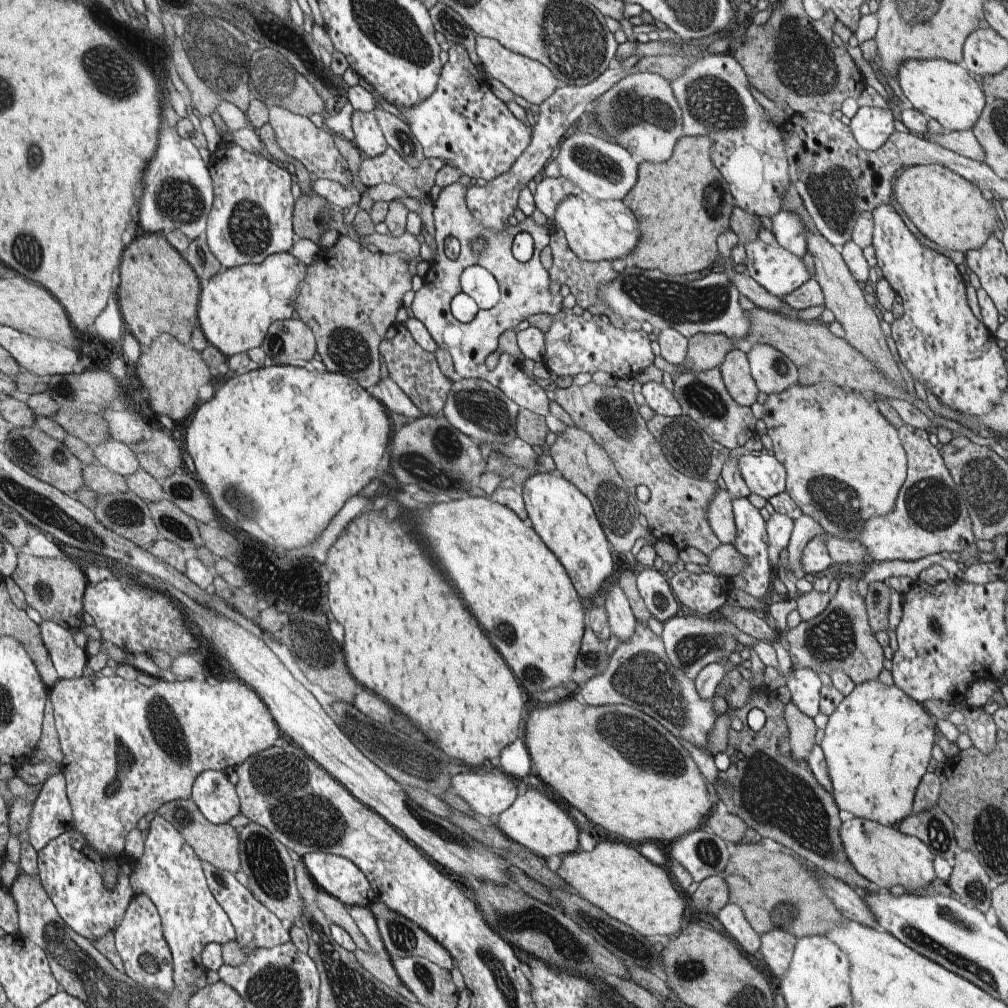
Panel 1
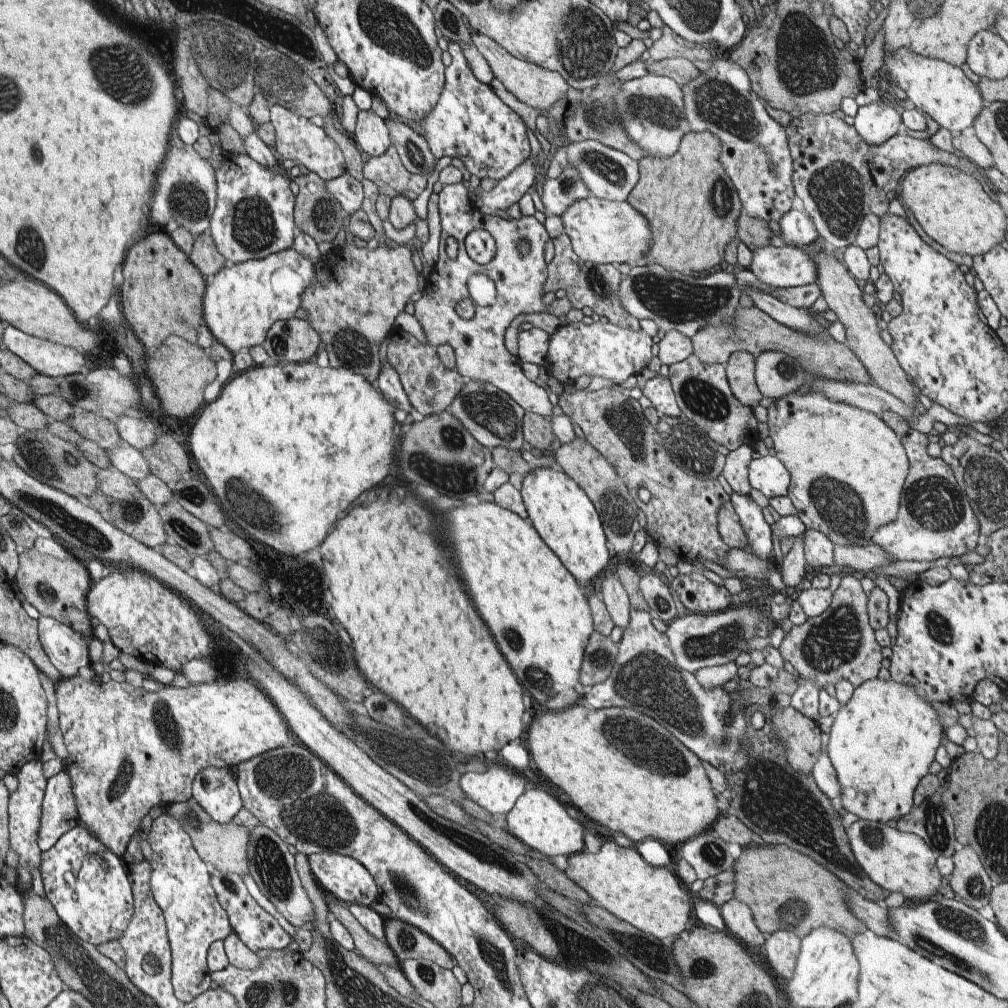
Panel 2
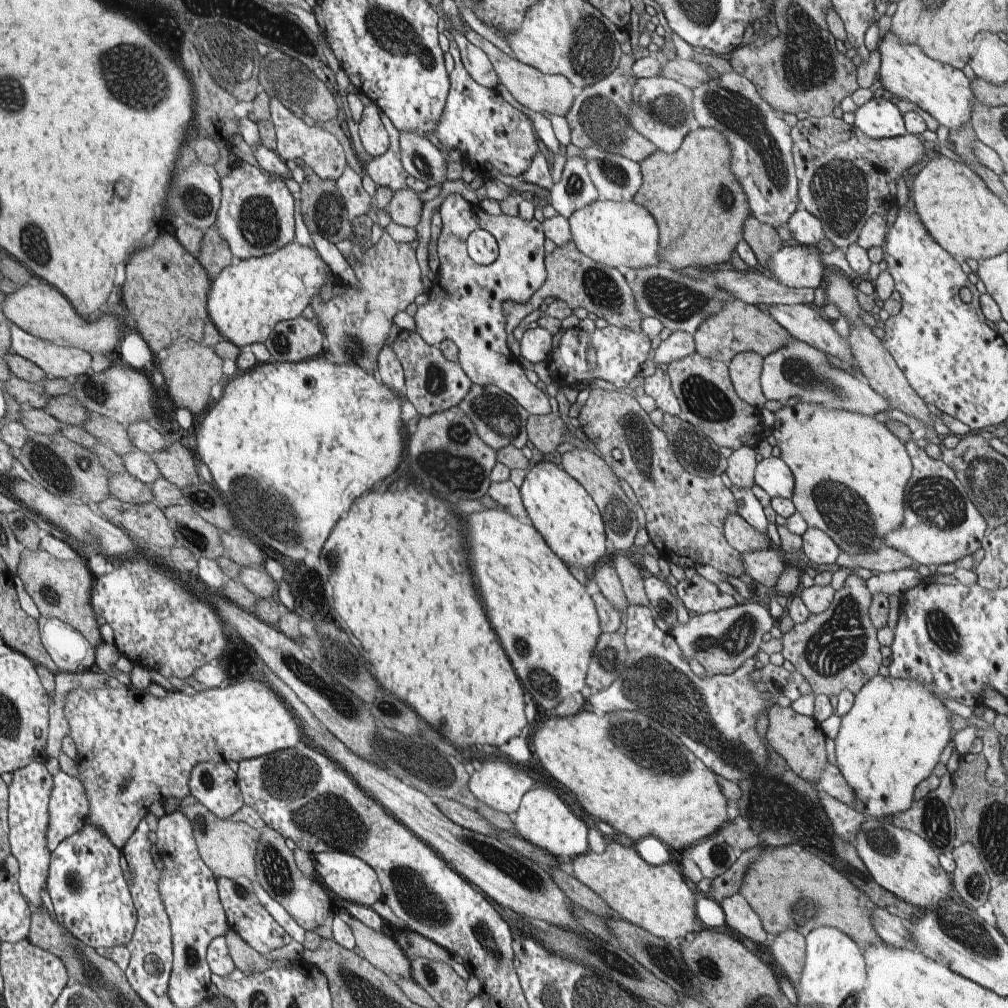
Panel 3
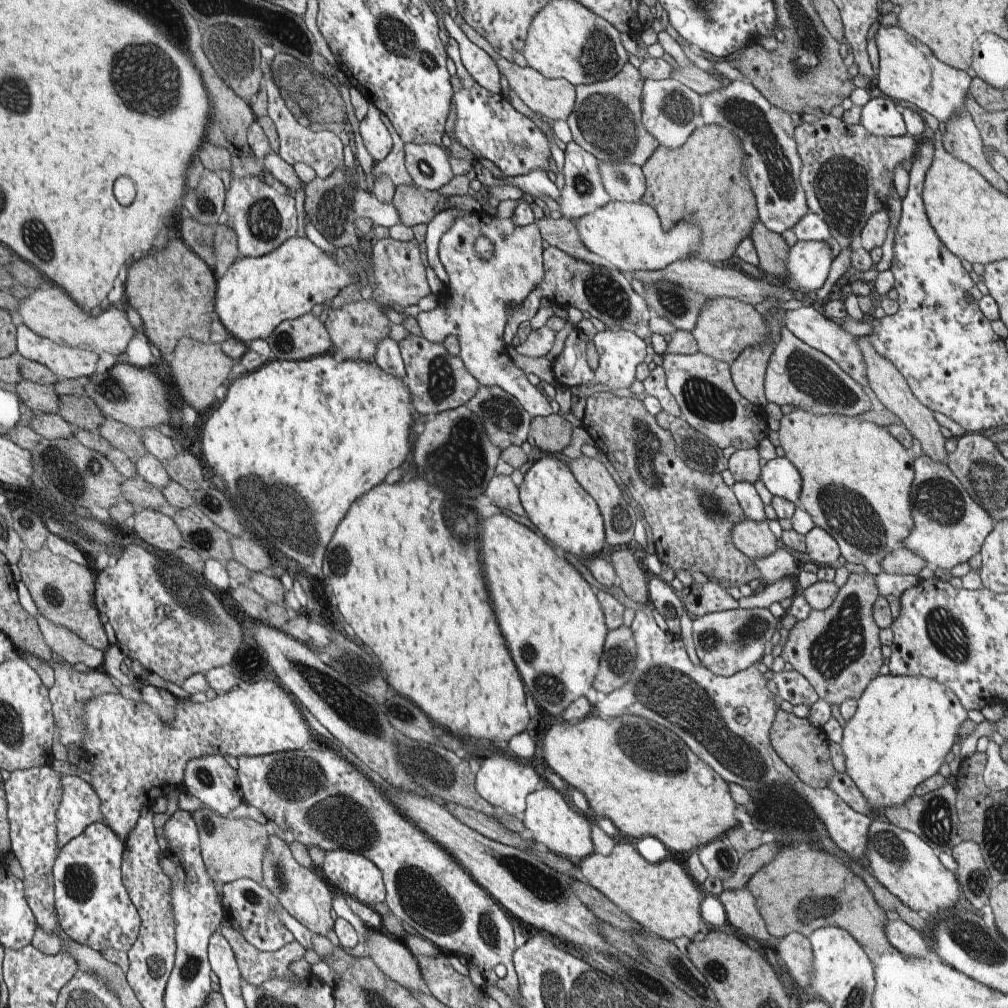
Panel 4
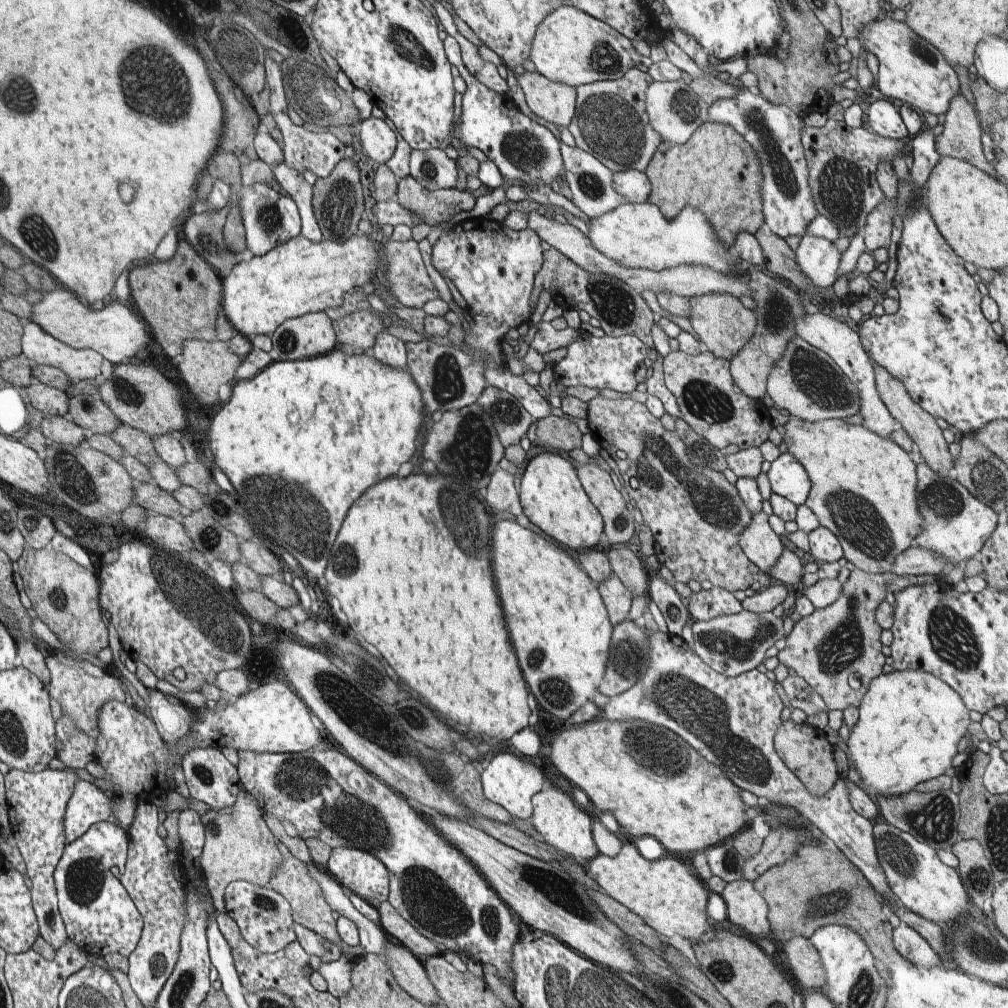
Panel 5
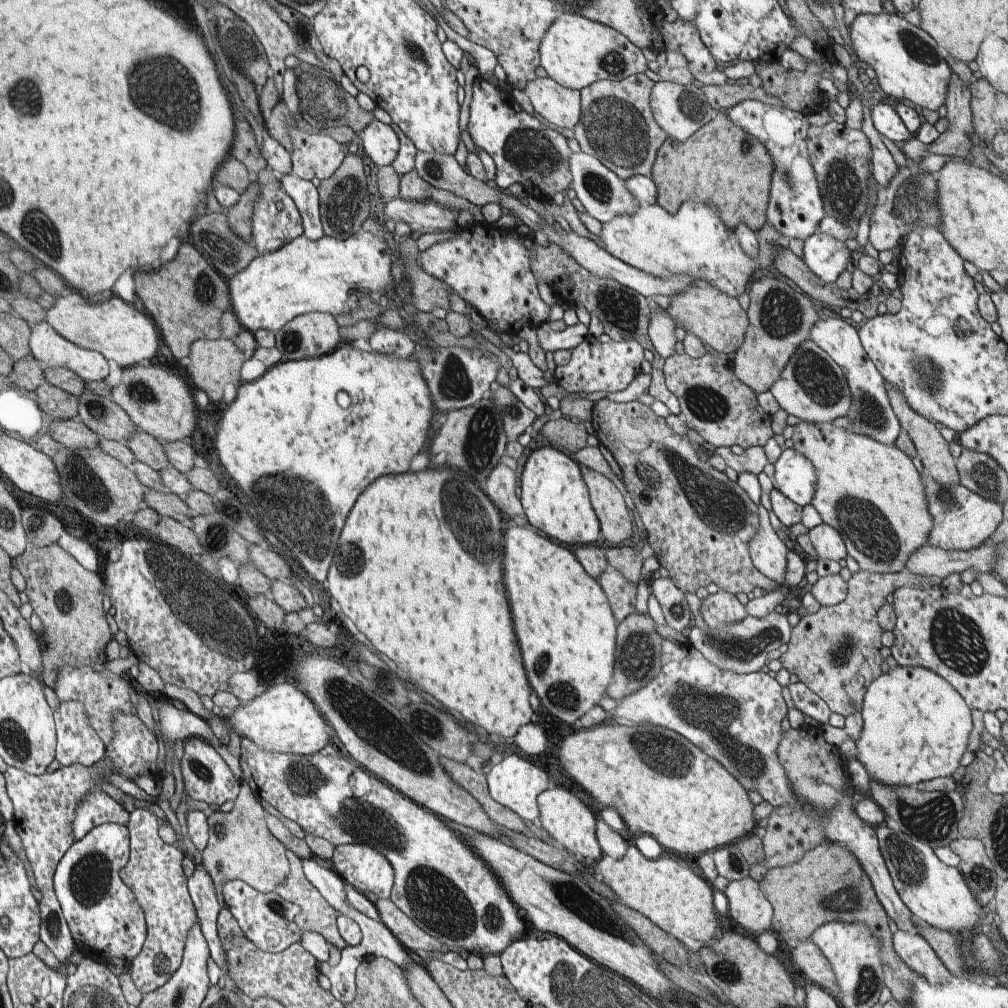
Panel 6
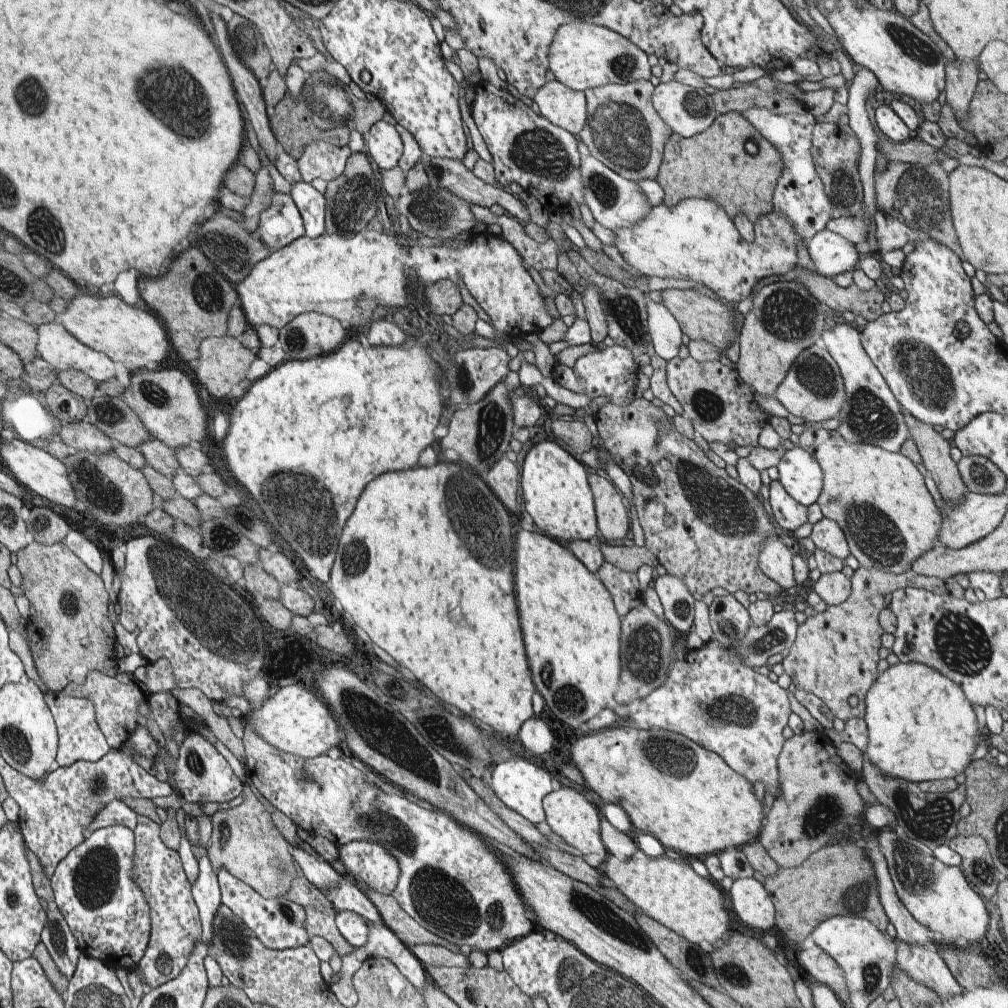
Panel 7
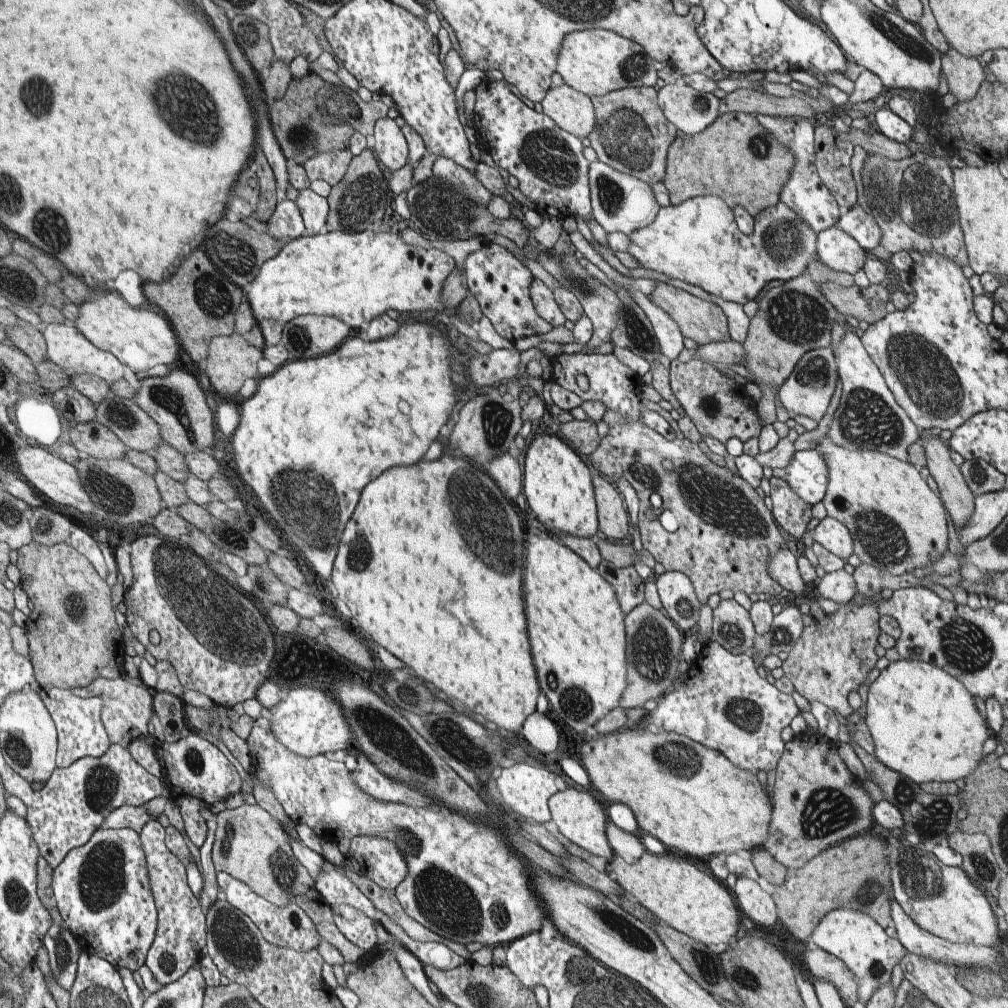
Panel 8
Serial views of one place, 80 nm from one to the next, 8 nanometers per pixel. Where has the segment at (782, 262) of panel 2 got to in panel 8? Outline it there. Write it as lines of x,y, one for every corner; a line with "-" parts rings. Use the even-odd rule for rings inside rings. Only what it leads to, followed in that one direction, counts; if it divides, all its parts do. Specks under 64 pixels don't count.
836,227
817,234
816,254
824,266
851,275
862,269
869,256
850,234

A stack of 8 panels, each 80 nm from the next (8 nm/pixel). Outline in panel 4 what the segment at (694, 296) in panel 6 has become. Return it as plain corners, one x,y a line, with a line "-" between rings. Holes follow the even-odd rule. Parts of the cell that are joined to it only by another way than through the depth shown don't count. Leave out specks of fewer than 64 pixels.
715,297
708,300
700,314
698,314
698,322
691,334
694,336
698,344
698,350
702,354
706,354
715,360
732,365
732,362
746,349
754,346
775,346
774,340
768,336
769,329
765,325
764,318
752,305
744,304
731,297
-
734,326
750,326
750,330
754,330
754,338
752,334
742,330
736,330

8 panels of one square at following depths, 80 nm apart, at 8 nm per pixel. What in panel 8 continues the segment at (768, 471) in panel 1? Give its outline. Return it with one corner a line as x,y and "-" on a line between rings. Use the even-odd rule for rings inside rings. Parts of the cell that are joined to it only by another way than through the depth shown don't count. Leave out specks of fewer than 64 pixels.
818,450
796,452
784,469
784,480
803,501
815,505
823,500
828,487
828,466

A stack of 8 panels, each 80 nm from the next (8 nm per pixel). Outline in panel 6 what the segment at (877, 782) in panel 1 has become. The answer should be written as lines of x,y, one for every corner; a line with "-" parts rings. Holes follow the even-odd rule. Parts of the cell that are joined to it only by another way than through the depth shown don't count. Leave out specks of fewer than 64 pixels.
898,666
894,668
894,670
890,670
887,674
878,676
866,690
860,714
862,716
863,726
860,738
855,741
858,750
856,758
864,766
866,772
868,772
870,781
874,782
874,780
876,780
876,782
882,782
882,784
886,784
886,786
917,786
920,782
930,781
939,777
952,777
956,769
960,766
962,756
967,752
968,736
970,736
970,732
972,732
973,729
971,709
966,705
964,698
958,694
956,688
948,684
948,682
938,676
938,674
926,668
916,666

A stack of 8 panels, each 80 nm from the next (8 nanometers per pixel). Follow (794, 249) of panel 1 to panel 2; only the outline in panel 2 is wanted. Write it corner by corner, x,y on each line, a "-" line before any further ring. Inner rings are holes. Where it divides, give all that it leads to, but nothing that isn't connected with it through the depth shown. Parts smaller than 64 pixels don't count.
790,209
778,221
782,231
781,237
788,243
788,246
808,246
818,237
818,231
809,215
801,209

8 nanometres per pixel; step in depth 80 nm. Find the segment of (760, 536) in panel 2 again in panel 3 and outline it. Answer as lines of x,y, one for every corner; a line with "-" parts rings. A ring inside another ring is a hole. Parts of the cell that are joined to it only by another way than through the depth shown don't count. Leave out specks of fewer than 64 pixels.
732,486
732,495
736,502
736,510
738,515
750,524
754,530
768,536
768,520
764,514
764,507
758,501
758,498
754,496
751,488
739,488

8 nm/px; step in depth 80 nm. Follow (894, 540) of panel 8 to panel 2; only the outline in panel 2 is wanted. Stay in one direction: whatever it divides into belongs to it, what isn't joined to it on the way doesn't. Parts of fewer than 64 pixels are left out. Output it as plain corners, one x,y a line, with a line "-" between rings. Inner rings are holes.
809,392
800,396
800,394
790,393
785,397
778,399
778,402
774,402
767,408
769,436
774,442
774,448
776,450
776,456
782,461
782,464
789,470
791,477
791,483
789,484
789,491
787,496
790,497
792,504
797,510
797,515
800,520
805,524
808,529
816,529
825,534
834,544
834,546
866,546
873,543
874,533
877,532
881,526
894,522
899,511
902,489
904,481
909,476
909,460
898,436
890,427
882,421
881,416
877,414
847,405
844,403
832,402
829,398
823,396
822,393

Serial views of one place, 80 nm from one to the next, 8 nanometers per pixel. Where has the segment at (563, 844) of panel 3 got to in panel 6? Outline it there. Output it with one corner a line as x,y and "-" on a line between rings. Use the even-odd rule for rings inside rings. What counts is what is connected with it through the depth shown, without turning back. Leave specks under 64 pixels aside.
558,787
538,794
537,802
542,828
555,841
580,860
592,858
598,861
602,858
603,854
596,840
596,818
592,808
586,802
580,800
576,794
572,794
570,790

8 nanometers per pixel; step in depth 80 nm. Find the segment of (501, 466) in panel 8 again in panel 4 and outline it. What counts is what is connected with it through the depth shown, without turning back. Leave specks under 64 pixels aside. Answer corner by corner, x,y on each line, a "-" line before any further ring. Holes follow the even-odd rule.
495,475
490,480
485,494
491,504
500,510
508,510
520,518
527,516
519,498
519,488
511,480
511,476

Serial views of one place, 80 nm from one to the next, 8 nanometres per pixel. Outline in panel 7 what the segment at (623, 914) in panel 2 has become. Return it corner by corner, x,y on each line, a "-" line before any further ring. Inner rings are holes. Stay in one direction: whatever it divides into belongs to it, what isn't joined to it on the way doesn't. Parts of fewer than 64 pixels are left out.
636,850
628,860
608,855
599,869
638,911
690,943
709,942
715,946
731,933
728,929
731,914
724,906
720,886
709,877
698,876
692,866
677,855
667,851
663,856
650,858
642,850

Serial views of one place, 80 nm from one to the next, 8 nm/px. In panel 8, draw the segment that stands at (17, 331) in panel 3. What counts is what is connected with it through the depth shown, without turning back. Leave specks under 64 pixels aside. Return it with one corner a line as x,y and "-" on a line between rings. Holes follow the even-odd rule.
71,322
50,323
42,327
42,333
47,342
48,360
61,366
71,376
88,373
103,378
110,385
123,377
124,364
121,360
110,351
102,350
90,342

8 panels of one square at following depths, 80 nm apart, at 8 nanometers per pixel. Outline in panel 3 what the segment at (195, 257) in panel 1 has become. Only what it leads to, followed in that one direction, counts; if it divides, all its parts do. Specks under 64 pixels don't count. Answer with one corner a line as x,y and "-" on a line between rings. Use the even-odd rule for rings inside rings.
210,226
202,236
200,254
197,255
201,266
209,272
210,278
216,278
224,268
235,262
228,244
218,234
216,226

